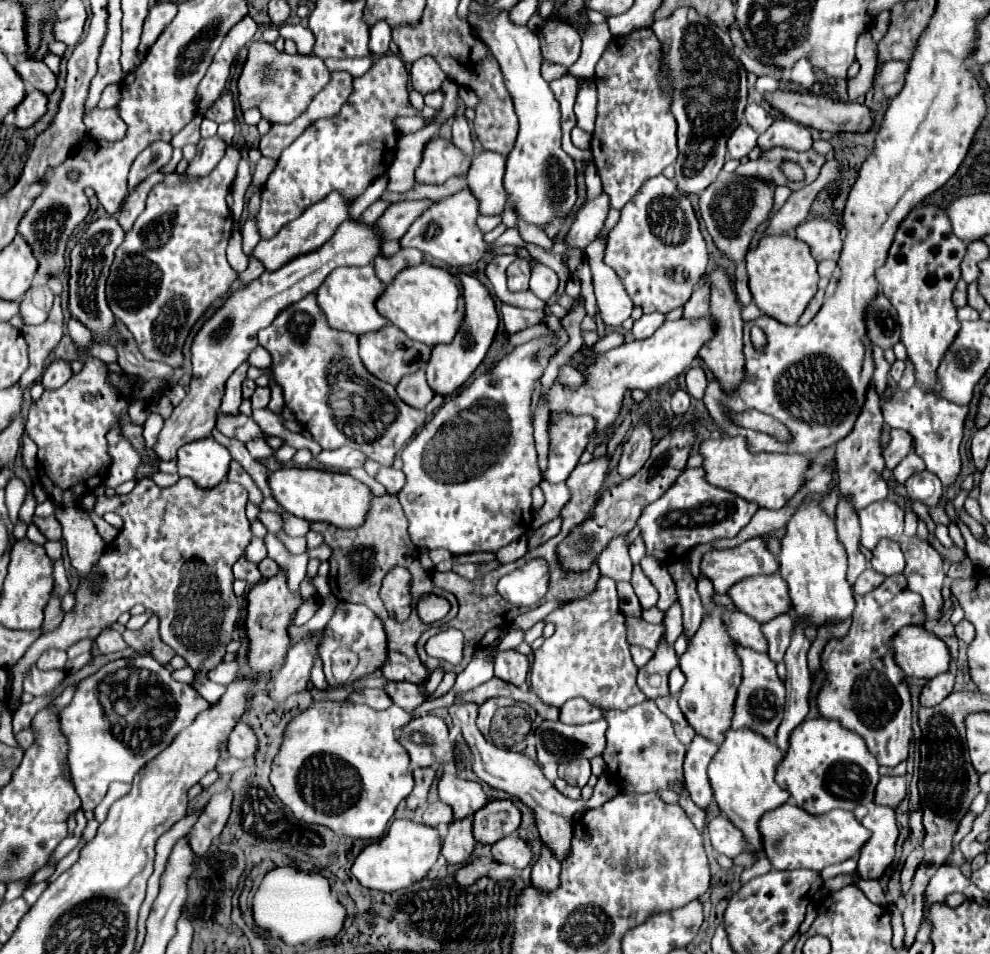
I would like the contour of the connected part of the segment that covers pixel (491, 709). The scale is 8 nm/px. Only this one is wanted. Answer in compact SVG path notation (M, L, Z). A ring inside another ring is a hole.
M492 698L492 700L486 700L482 706L480 706L480 714L478 714L478 728L480 732L484 734L486 740L490 740L488 736L488 728L490 728L490 720L494 716L494 712L500 708L500 706L512 706L514 700L512 698Z

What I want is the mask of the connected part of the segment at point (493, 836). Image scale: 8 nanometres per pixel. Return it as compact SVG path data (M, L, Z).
M490 800L474 818L474 836L480 844L494 844L520 826L520 810L512 800Z

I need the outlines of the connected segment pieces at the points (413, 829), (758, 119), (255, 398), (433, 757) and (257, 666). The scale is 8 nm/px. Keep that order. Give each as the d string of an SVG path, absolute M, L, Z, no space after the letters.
M394 820L384 838L366 846L360 852L360 856L352 866L352 874L366 888L380 892L396 892L426 878L440 856L440 848L442 848L442 840L436 828L416 824L412 820Z
M748 104L744 114L746 114L748 124L750 124L758 134L762 134L762 132L774 122L774 118L770 116L770 112L764 110L760 104Z
M256 388L252 394L252 408L266 408L270 402L270 388Z
M438 716L412 718L398 734L414 766L432 766L452 762L460 752L448 738L448 728Z
M280 570L274 578L268 578L268 582L256 584L248 592L248 618L246 618L246 630L250 638L250 650L248 650L248 664L252 668L254 676L260 676L264 672L272 672L276 666L284 664L290 636L288 626L292 624L292 614L296 608L300 608L302 598L300 594L292 594L286 586L286 574Z

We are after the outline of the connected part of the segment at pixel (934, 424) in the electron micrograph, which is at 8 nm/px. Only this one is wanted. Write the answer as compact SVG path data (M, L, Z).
M914 386L908 392L898 392L882 404L884 422L890 428L902 428L912 434L914 452L924 460L926 468L934 472L942 484L952 484L960 472L960 454L958 446L962 440L962 426L968 414L966 406L956 406L946 400L926 394L922 388Z

